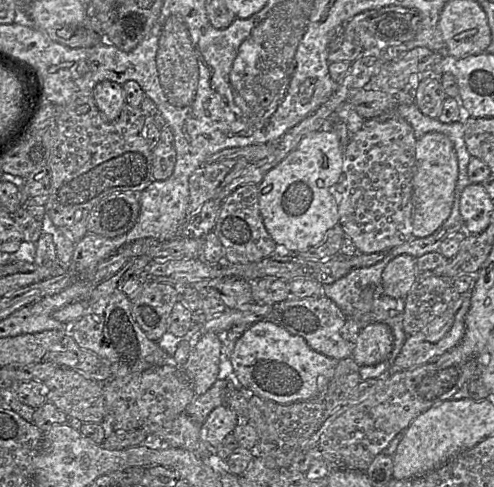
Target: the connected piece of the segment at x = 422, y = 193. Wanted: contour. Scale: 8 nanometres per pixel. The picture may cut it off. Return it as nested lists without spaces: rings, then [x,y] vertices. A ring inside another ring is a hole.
[[[430,132],[417,140],[412,177],[414,238],[432,235],[447,220],[452,210],[458,172],[457,155],[453,143],[446,135]]]

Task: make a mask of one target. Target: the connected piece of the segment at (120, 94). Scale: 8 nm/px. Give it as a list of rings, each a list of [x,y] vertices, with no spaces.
[[[110,80],[99,82],[92,90],[92,96],[103,121],[116,120],[126,103],[122,85]]]

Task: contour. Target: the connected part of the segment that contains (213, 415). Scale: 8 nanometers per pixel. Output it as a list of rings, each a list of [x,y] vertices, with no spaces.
[[[222,404],[215,408],[201,425],[201,440],[212,449],[216,449],[239,423],[240,419],[237,414]]]

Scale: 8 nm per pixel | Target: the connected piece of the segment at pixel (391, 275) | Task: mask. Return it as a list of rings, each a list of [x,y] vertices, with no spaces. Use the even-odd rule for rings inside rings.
[[[402,254],[391,260],[382,272],[382,291],[389,297],[405,298],[417,280],[416,259]]]

